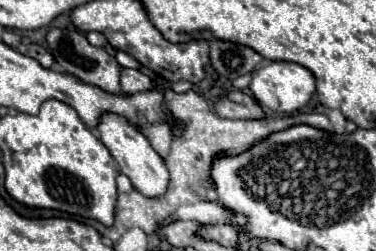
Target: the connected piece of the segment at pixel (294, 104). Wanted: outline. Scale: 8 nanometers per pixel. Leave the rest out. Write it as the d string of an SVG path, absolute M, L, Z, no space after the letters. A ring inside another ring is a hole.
M267 62L261 68L257 68L251 76L253 76L253 80L249 84L249 90L251 90L253 98L261 106L265 106L277 114L289 114L289 112L303 108L309 102L311 94L315 92L313 74L305 66L295 64L295 62Z

